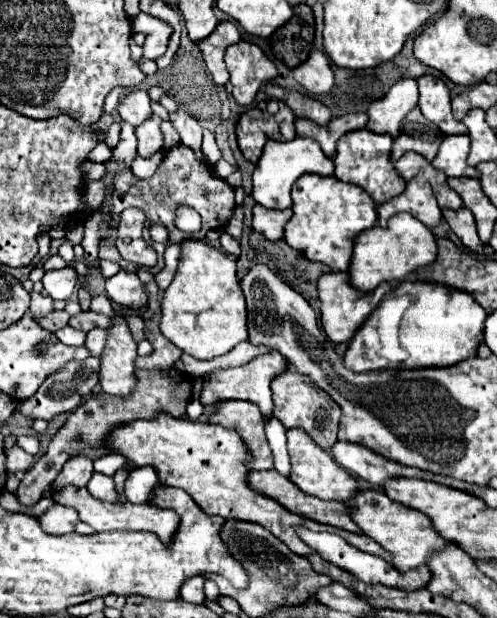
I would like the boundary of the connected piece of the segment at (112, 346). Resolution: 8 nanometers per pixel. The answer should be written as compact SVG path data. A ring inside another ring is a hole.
M95 295L93 301L91 301L91 311L95 313L105 313L107 317L111 317L111 327L107 329L107 343L105 343L105 349L101 353L101 369L99 369L99 383L103 387L105 393L109 395L117 395L117 397L127 397L131 393L131 389L135 387L137 379L133 375L135 371L135 357L137 357L137 345L129 333L129 327L127 327L127 321L117 315L111 307L111 301L109 297L105 295Z

